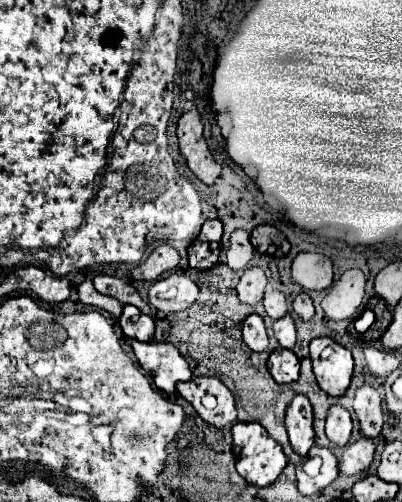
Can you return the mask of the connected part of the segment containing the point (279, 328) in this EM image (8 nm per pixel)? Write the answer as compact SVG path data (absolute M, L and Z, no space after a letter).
M286 314L274 322L274 334L276 334L282 348L294 348L296 328L294 328L294 320L290 314Z

